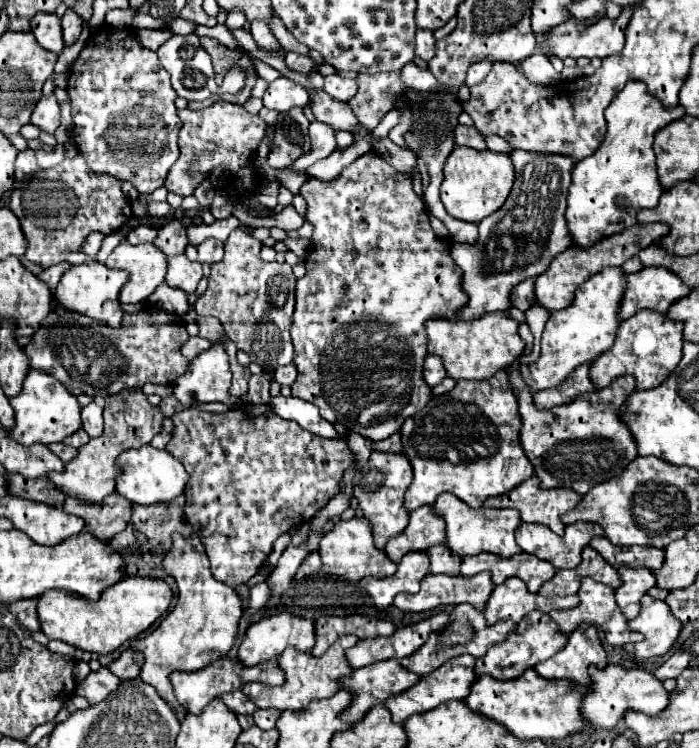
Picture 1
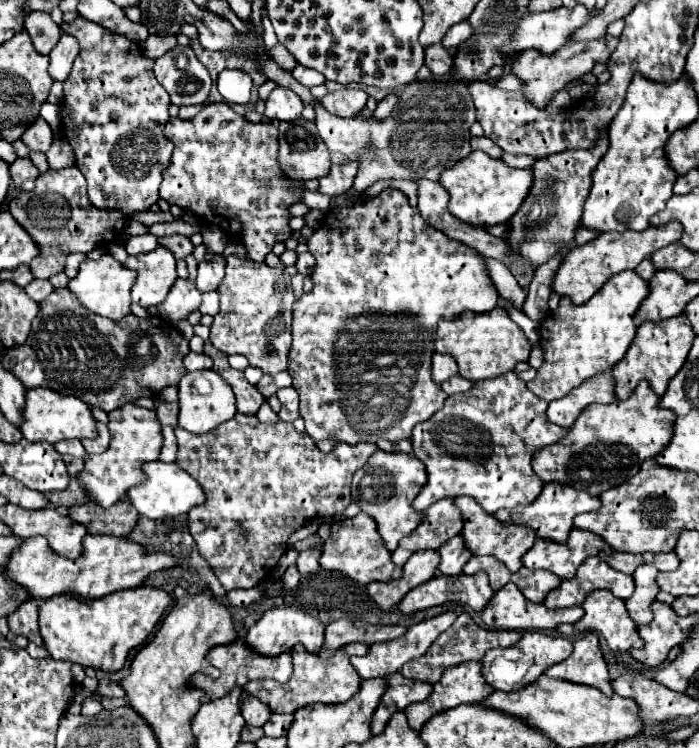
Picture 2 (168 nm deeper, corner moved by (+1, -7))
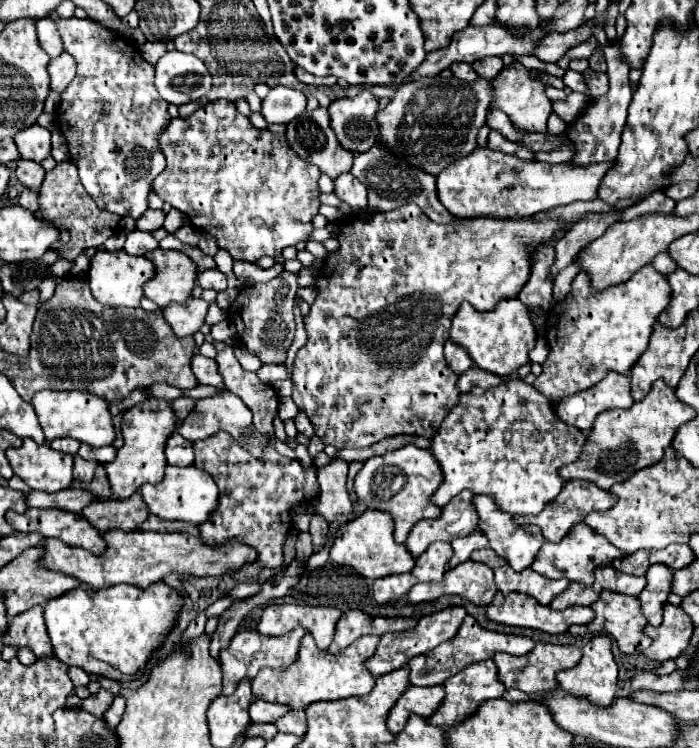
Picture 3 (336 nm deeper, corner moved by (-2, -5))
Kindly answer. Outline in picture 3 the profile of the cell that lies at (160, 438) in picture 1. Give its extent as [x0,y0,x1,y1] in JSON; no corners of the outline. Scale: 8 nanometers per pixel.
[166,432,194,466]

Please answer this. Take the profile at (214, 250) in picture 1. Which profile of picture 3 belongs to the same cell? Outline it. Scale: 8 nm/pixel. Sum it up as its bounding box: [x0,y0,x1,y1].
[198,268,226,292]

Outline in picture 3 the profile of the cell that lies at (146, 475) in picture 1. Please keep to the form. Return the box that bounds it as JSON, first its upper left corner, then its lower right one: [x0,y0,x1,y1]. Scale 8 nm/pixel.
[140,466,218,526]

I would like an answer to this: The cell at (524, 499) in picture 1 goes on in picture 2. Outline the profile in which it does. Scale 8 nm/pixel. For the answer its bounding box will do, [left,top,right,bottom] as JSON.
[509,484,599,544]

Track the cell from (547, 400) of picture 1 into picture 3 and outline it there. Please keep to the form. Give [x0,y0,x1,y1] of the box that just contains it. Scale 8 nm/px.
[556,372,634,430]

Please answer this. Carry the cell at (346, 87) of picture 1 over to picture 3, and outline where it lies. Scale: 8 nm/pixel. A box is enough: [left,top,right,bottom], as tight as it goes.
[330,90,378,152]

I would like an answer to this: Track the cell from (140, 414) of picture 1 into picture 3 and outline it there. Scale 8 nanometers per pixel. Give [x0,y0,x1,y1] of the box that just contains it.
[104,396,178,500]

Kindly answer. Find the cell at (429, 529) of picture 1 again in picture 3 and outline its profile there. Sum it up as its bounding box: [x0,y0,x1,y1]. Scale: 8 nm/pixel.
[406,492,478,558]

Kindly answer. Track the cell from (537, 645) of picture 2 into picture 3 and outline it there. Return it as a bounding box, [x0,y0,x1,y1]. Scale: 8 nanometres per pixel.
[494,642,582,694]

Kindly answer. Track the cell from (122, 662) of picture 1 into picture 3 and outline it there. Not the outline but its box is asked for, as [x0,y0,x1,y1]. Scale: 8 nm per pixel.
[82,690,114,718]

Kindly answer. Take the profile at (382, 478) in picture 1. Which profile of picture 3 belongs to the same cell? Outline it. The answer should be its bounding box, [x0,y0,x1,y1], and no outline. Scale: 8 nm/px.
[354,444,442,544]

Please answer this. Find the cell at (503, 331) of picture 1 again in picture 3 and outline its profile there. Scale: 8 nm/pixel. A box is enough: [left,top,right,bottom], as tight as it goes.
[450,298,536,376]

